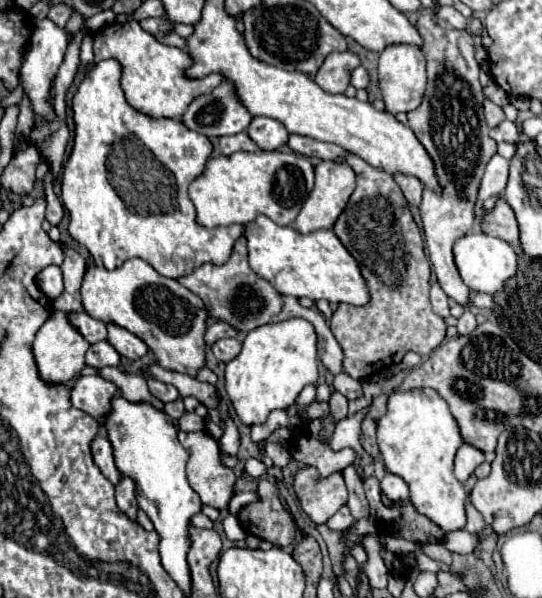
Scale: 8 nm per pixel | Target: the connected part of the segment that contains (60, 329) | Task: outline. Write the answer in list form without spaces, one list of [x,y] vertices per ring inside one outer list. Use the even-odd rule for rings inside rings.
[[[53,312],[47,318],[47,322],[39,328],[35,342],[33,342],[33,354],[35,354],[37,366],[39,366],[41,378],[47,382],[63,382],[63,384],[69,382],[85,366],[87,348],[89,348],[87,340],[83,340],[83,336],[79,336],[79,330],[69,322],[69,314]]]

